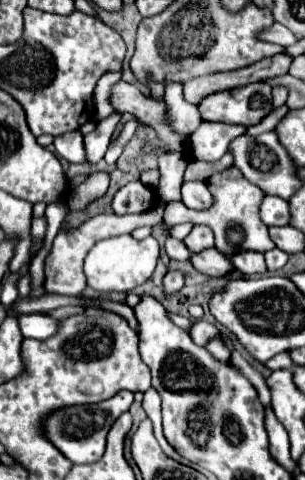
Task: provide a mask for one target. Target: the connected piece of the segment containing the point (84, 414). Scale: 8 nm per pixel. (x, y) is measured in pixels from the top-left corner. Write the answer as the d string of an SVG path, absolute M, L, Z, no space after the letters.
M118 392L116 396L112 396L110 400L98 402L98 404L78 404L78 406L64 406L58 408L54 412L50 412L44 422L42 422L42 430L44 436L74 464L90 464L102 458L104 448L106 448L106 434L110 430L110 426L114 424L114 420L126 412L130 408L130 404L134 402L134 394L132 392Z

